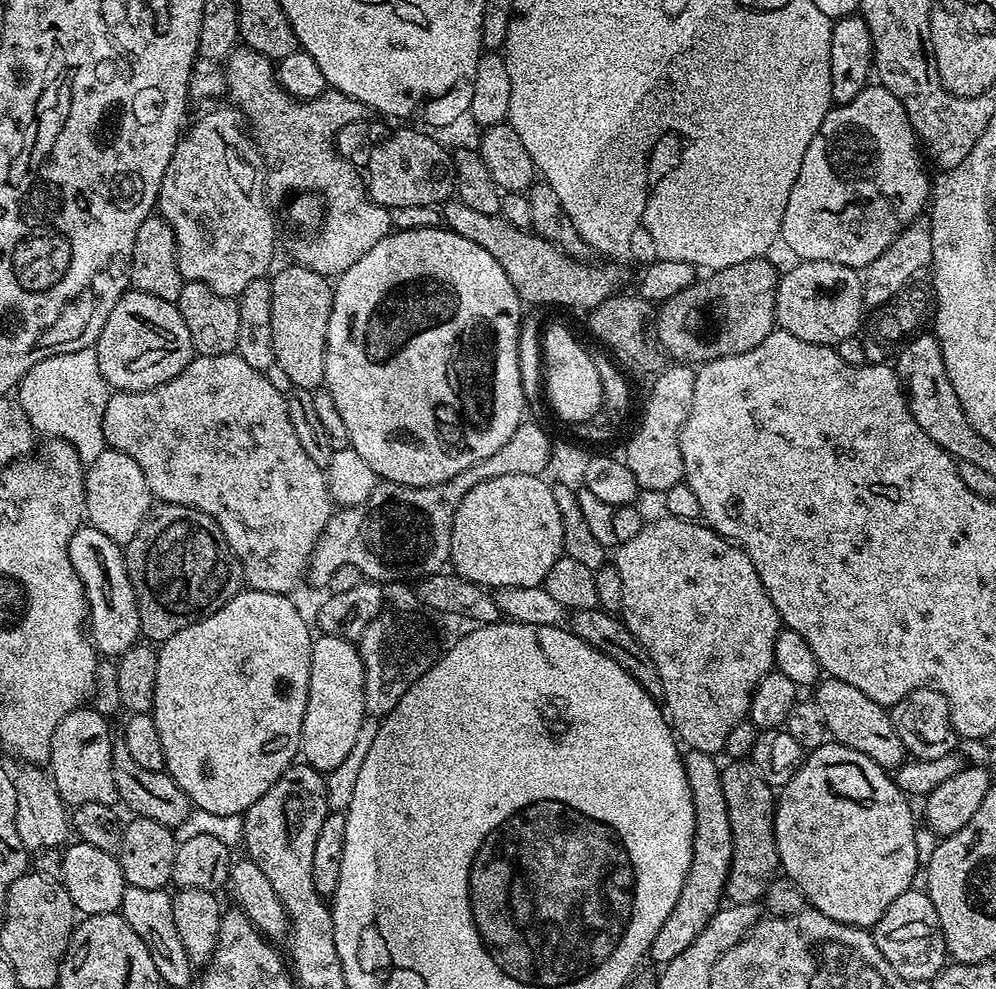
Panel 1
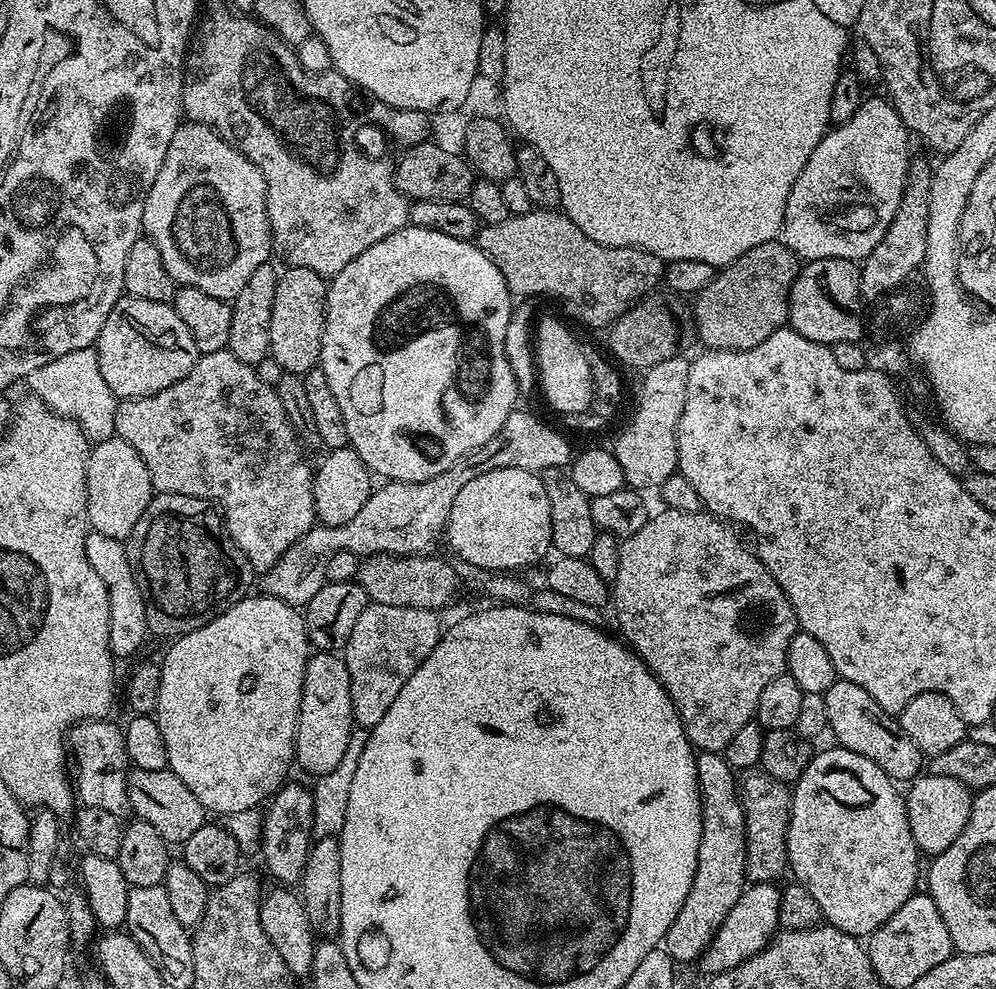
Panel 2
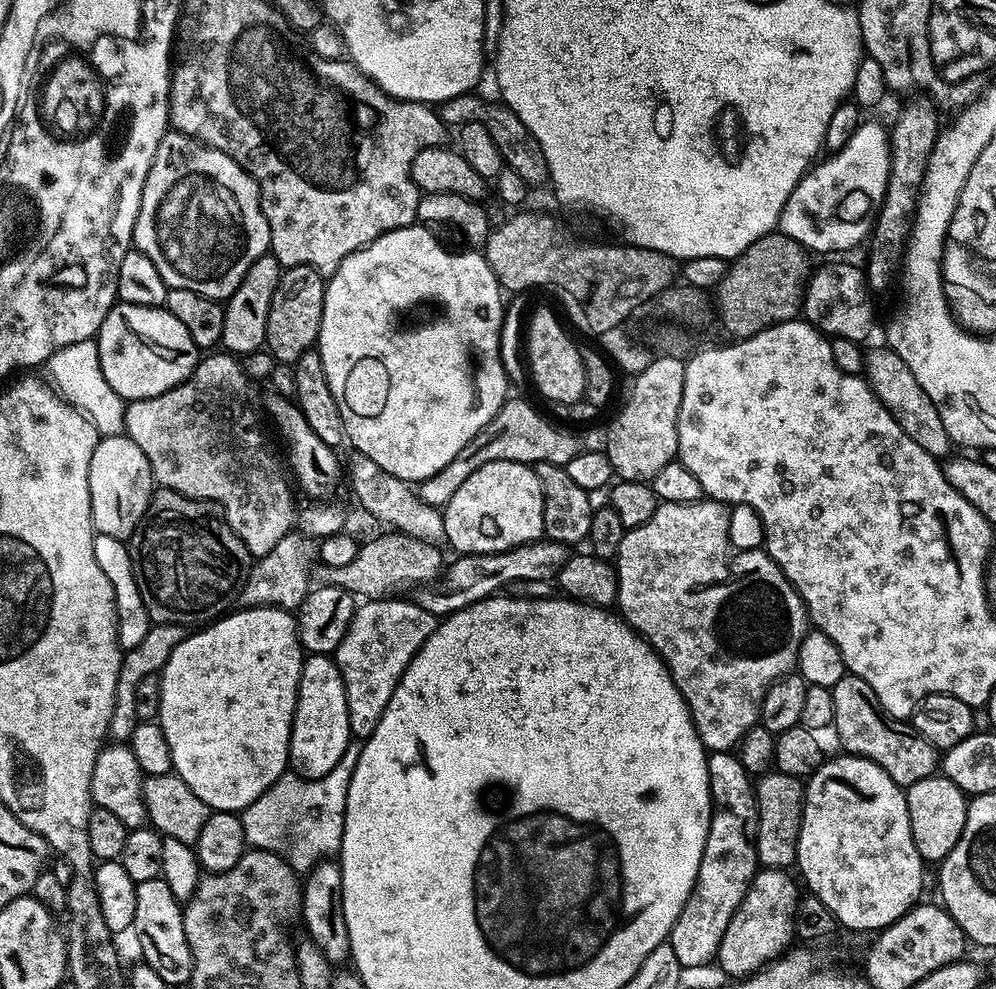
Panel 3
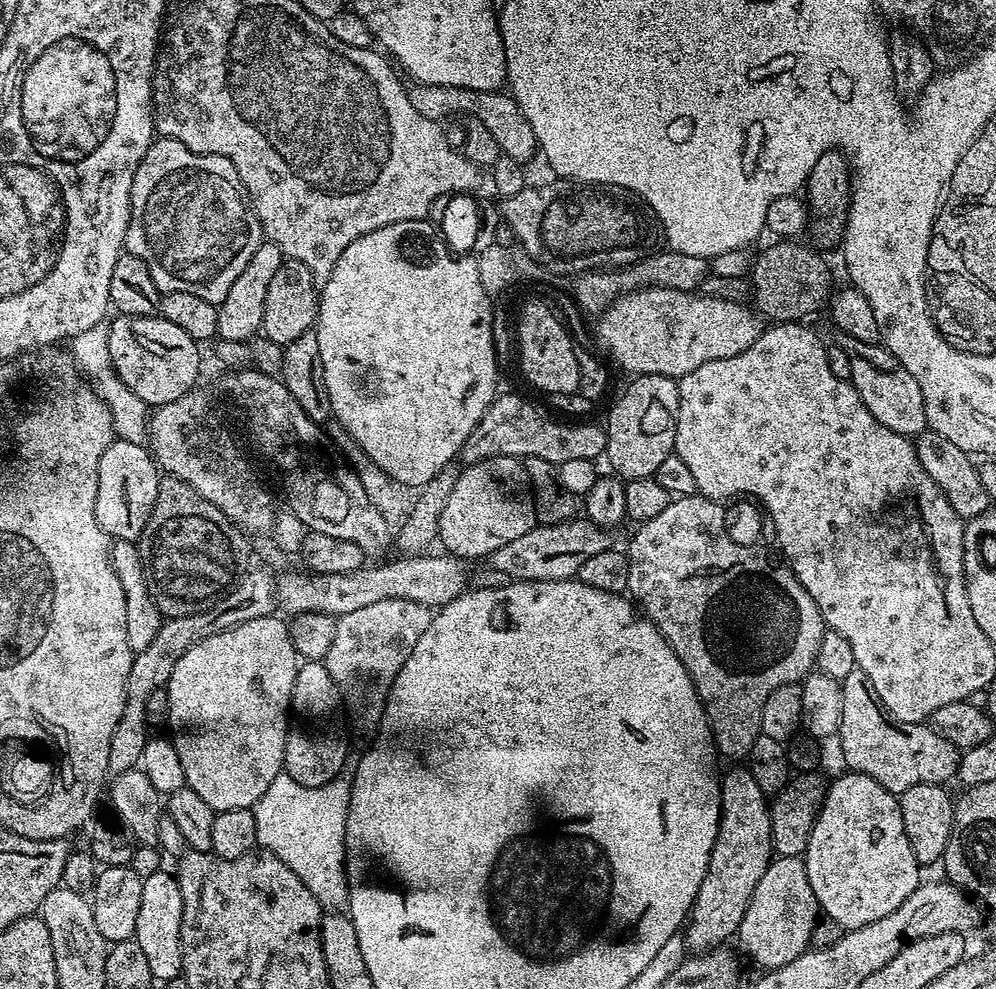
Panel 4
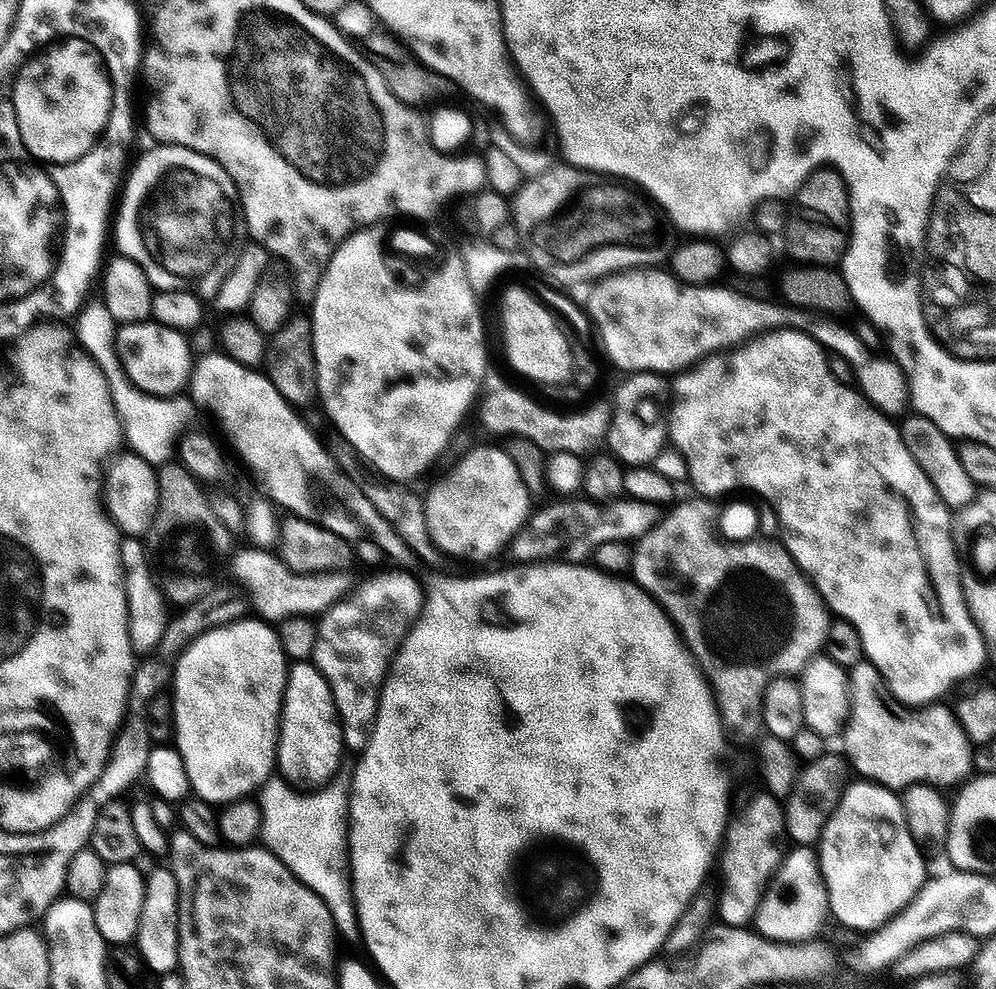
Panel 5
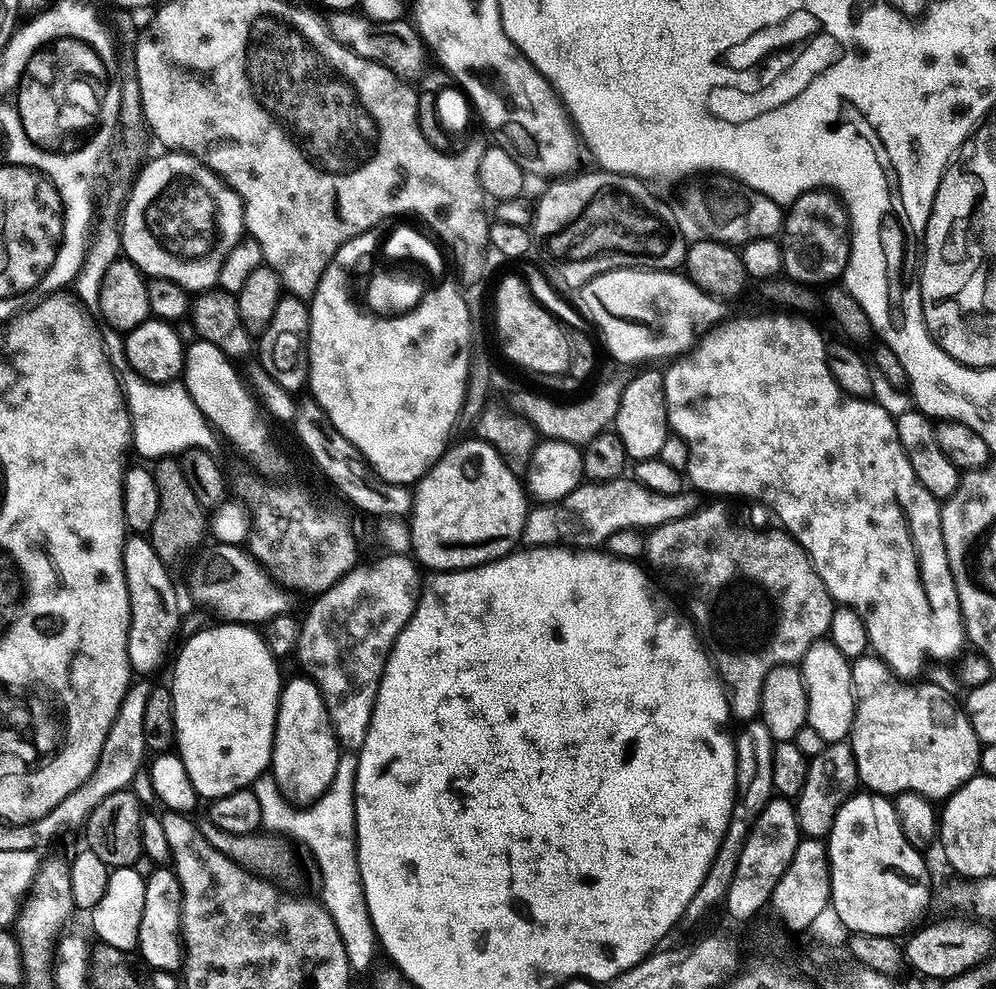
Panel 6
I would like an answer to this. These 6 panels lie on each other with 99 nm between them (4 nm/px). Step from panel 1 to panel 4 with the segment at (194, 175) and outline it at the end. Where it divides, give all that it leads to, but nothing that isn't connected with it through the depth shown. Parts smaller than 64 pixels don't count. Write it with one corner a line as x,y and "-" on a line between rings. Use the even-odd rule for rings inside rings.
153,139
132,179
130,202
142,202
148,216
150,212
158,212
154,216
166,220
166,234
138,236
138,224
134,222
132,208
124,239
125,249
146,262
146,270
150,270
150,278
154,278
154,286
161,293
186,290
186,294
198,294
198,298
220,305
226,294
230,294
234,278
242,274
246,262
254,258
254,250
262,242
259,223
242,195
238,170
234,170
230,158
214,154
203,156
177,140
-
162,160
176,168
164,172
156,182
-
184,162
198,166
198,194
184,198
182,204
182,192
194,192
192,184
182,184

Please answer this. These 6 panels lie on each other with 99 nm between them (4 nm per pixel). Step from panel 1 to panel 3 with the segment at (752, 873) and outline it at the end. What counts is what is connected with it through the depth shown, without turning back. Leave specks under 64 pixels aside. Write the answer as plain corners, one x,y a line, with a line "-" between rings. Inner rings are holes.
771,771
757,779
756,809
758,826
756,827
756,858
765,868
788,870
796,863
796,847
804,809
805,781
798,776

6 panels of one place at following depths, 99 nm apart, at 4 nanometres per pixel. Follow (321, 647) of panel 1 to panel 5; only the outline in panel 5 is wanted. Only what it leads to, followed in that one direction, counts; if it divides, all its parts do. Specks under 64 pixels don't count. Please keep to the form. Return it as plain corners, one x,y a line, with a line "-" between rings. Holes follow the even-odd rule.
296,662
289,667
288,678
284,681
284,700
280,704
280,734
276,738
276,768
279,775
287,780
289,784
300,790
316,790
328,783
337,772
341,771
340,755
345,755
344,738
340,731
340,717
336,714
336,703
330,694
330,686
326,682
326,678
322,678
322,674
316,669
316,665
311,662

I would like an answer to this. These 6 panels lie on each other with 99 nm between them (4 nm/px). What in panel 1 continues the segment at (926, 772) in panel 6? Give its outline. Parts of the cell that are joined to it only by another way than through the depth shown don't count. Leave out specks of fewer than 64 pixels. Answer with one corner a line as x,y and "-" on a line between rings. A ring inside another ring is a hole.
831,678
821,679
815,692
815,702
822,706
822,718
826,718
826,726
835,743
858,750
858,754
866,754
866,758
885,770
895,770
905,763
906,753
900,729
894,726
885,705
874,702
862,694
862,690

